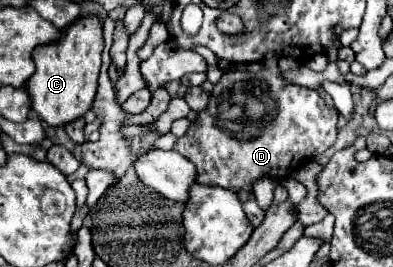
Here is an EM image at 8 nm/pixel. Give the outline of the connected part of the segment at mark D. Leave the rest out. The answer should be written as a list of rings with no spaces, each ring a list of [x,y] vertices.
[[[273,54],[265,56],[265,64],[267,70],[259,74],[225,74],[221,82],[215,84],[213,94],[209,96],[209,106],[199,112],[199,120],[193,122],[189,132],[177,140],[175,150],[197,166],[199,184],[221,186],[233,192],[251,190],[251,182],[259,178],[285,178],[295,168],[299,168],[301,162],[323,154],[335,144],[337,110],[327,108],[315,90],[285,82],[279,76],[277,58]]]

